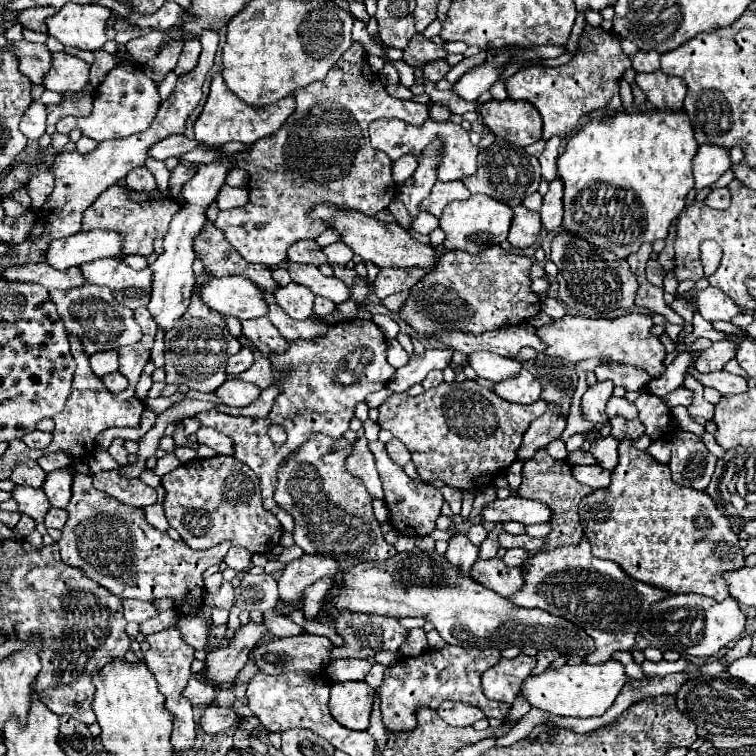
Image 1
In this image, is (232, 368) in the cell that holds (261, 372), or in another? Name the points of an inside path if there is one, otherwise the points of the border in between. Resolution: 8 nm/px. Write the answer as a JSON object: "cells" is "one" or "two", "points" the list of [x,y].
{"cells":"two","points":[[234,375],[248,370],[248,367],[251,367],[254,362],[252,350],[242,347]]}

